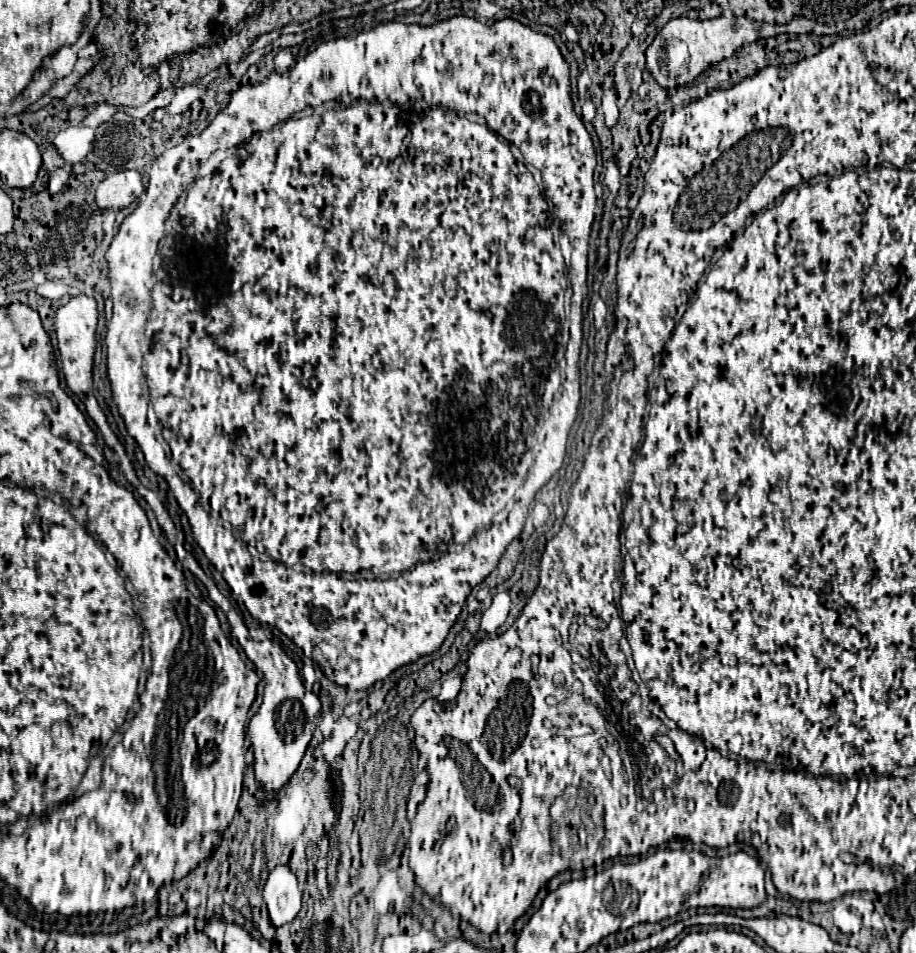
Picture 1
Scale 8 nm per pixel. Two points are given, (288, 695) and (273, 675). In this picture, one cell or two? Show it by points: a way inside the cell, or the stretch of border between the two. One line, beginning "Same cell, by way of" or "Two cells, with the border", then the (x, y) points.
Same cell, by way of (284, 695)

